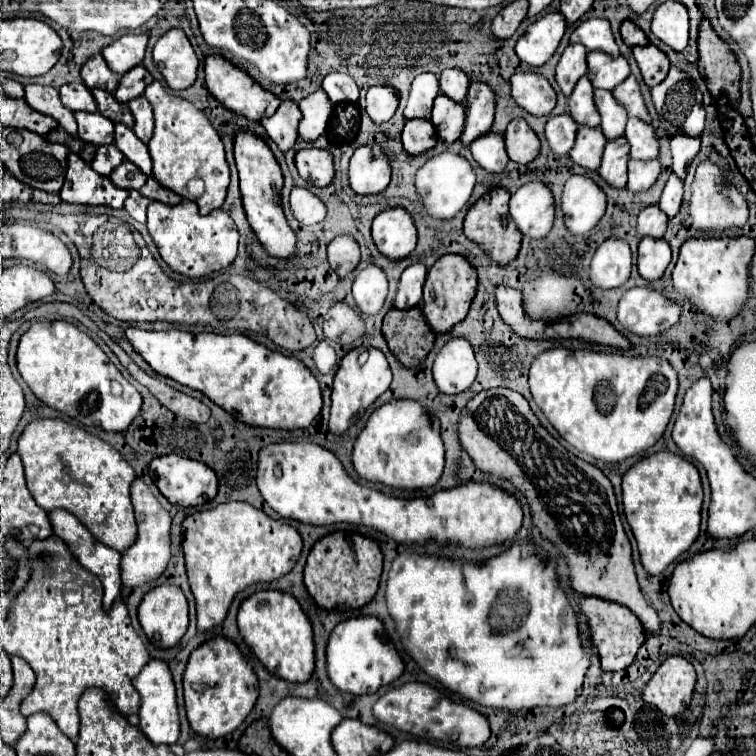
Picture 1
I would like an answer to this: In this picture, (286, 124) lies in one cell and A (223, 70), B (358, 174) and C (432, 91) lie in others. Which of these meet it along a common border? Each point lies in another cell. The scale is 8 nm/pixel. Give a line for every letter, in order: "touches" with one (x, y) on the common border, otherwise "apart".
A: touches (273, 112)
B: apart
C: apart

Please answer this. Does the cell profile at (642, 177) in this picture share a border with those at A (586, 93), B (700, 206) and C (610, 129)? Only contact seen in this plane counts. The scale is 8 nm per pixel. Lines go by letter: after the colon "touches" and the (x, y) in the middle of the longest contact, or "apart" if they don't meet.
A: apart
B: apart
C: apart

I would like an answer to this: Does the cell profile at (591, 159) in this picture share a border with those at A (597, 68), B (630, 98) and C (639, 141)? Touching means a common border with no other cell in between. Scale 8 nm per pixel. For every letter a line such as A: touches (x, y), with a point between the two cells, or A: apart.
A: apart
B: apart
C: apart

